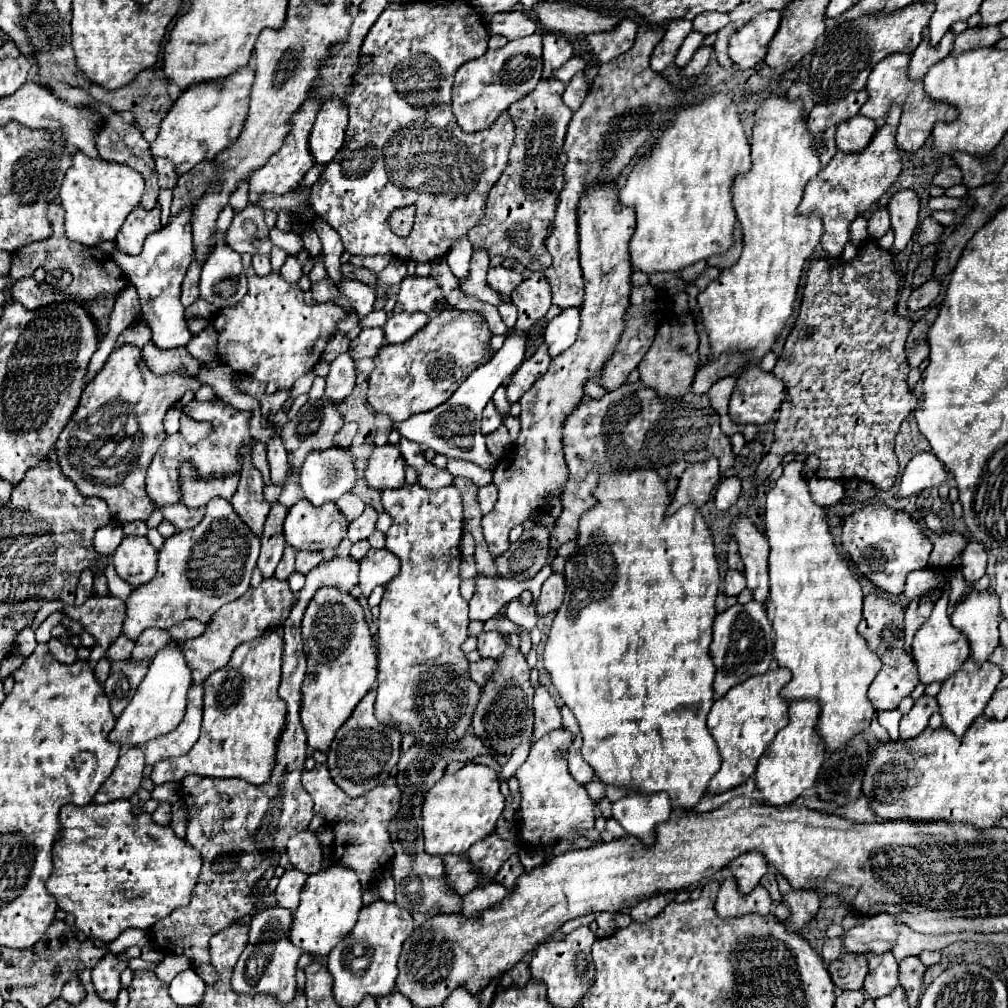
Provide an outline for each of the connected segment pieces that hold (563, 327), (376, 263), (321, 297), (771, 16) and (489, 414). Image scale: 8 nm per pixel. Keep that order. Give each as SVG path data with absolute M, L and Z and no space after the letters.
M567 308L545 326L545 344L549 348L551 358L559 356L563 350L567 350L577 340L579 324L581 324L579 310Z
M351 256L351 264L353 266L363 266L369 268L371 272L381 272L381 268L385 268L389 264L391 256Z
M319 280L311 284L311 294L315 302L331 302L331 298L337 294L337 286L331 280Z
M763 12L729 36L729 58L735 66L749 70L763 62L767 46L779 28L781 12Z
M489 402L489 404L485 406L485 412L483 412L481 432L483 432L483 434L491 434L491 432L495 432L501 424L503 424L503 420L501 420L501 416L499 416L497 408L493 406L493 402Z

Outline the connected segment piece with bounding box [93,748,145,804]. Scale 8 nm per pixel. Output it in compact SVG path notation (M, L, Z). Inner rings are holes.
M127 748L121 752L119 762L113 774L105 780L105 784L95 794L95 804L107 804L113 800L131 800L131 796L139 790L143 780L145 754L143 748Z

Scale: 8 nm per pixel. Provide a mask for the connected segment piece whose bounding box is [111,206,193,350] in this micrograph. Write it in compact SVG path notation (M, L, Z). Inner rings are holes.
M193 206L185 208L165 228L147 236L141 254L131 256L117 248L111 252L113 262L117 262L117 266L125 272L125 276L129 276L131 284L137 288L139 302L141 302L141 320L151 330L151 342L161 350L185 346L193 336L187 328L185 306L179 300L181 282L185 278L189 264L193 262L193 234L191 234L191 222L189 222L191 210Z

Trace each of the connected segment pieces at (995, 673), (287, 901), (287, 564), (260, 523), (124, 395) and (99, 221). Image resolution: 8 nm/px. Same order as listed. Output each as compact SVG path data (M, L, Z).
M973 658L965 660L965 664L959 668L959 672L943 682L941 692L937 694L939 710L941 710L941 716L943 716L943 726L949 728L955 736L963 736L965 730L969 728L969 724L977 716L983 714L983 710L985 710L985 706L987 706L987 702L989 702L991 694L995 692L1001 678L1003 678L1001 668L997 668L995 664L985 662L985 664L977 666Z
M295 868L285 870L285 874L279 878L279 884L275 890L275 898L281 908L289 908L289 910L297 908L299 892L301 892L305 880L307 880L307 874L303 874L303 872L299 872Z
M287 544L285 546L285 552L283 552L283 558L281 558L281 562L277 564L277 570L275 570L275 578L277 580L287 580L295 572L295 568L293 568L295 554L297 554L297 550Z
M245 452L245 468L239 472L239 486L231 500L233 510L255 536L261 536L271 504L263 498L263 478L261 472L251 462L251 452Z
M121 346L113 350L109 360L105 362L103 370L95 376L95 380L83 390L81 394L81 404L79 412L73 414L73 420L63 428L55 454L57 454L57 464L61 466L61 472L77 486L81 496L97 496L107 502L113 518L123 524L123 522L133 522L141 520L147 522L151 512L155 510L153 502L149 500L145 492L145 472L165 440L165 428L163 428L163 418L167 410L183 398L187 390L197 392L203 382L195 378L185 378L181 374L165 374L165 376L155 376L143 362L141 350L135 346Z
M83 152L73 156L73 166L67 170L61 186L61 206L65 210L65 232L69 240L75 240L85 246L97 246L105 240L115 240L119 228L131 210L141 202L143 196L143 176L133 168L93 160Z

